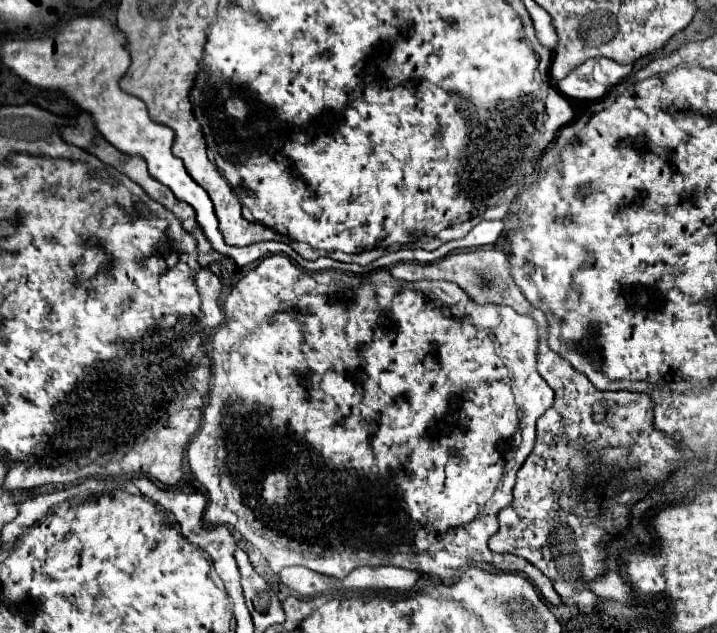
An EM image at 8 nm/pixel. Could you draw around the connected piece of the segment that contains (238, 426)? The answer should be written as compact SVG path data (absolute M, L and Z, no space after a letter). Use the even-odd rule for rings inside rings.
M276 254L276 256L264 258L256 268L252 268L226 296L224 300L226 318L222 326L210 338L212 380L210 380L208 404L204 408L200 432L194 434L188 446L188 464L192 468L192 474L208 490L208 496L210 496L206 522L232 524L248 542L252 542L262 552L272 572L276 574L286 566L306 566L320 574L328 574L328 564L332 564L332 556L356 556L356 560L392 560L390 566L402 566L402 568L418 570L424 574L434 574L438 578L456 576L456 572L464 564L486 562L498 570L526 576L550 604L560 604L560 596L556 594L552 580L546 578L534 564L508 552L496 554L488 548L488 538L498 532L498 512L512 502L516 472L524 464L528 454L532 452L534 436L536 436L536 420L554 404L552 388L544 382L544 378L536 370L536 348L538 348L536 322L530 316L516 314L508 306L480 306L480 304L474 306L474 302L470 302L470 298L466 296L466 300L462 298L462 306L468 314L472 314L472 322L478 328L482 328L478 330L462 308L450 304L446 292L440 288L440 280L396 282L386 270L370 272L364 276L356 276L356 274L346 274L346 276L350 280L348 290L316 292L320 284L324 284L324 288L332 288L332 272L304 272L302 268L294 266L286 256ZM348 352L360 354L360 364L344 364L344 360L348 362ZM512 393L515 393L515 402ZM518 426L522 430L522 444L514 452L514 458L508 458L510 456L508 444L514 438ZM208 452L212 454L214 468L208 468ZM240 482L246 484L242 492L240 492L240 486L236 486ZM274 482L282 482L280 486L284 486L284 492L286 492L284 496L272 496L270 486Z

